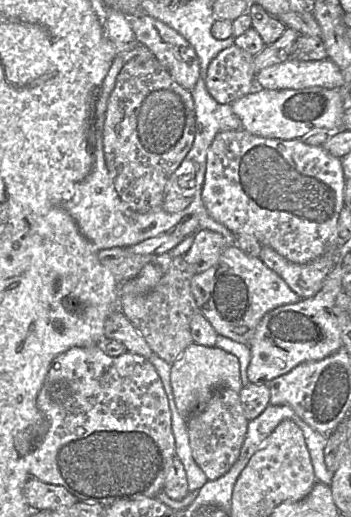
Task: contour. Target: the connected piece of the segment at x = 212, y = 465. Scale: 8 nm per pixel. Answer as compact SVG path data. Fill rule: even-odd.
M229 388L217 390L206 406L188 419L192 455L208 480L224 476L239 458L248 431L240 394Z

